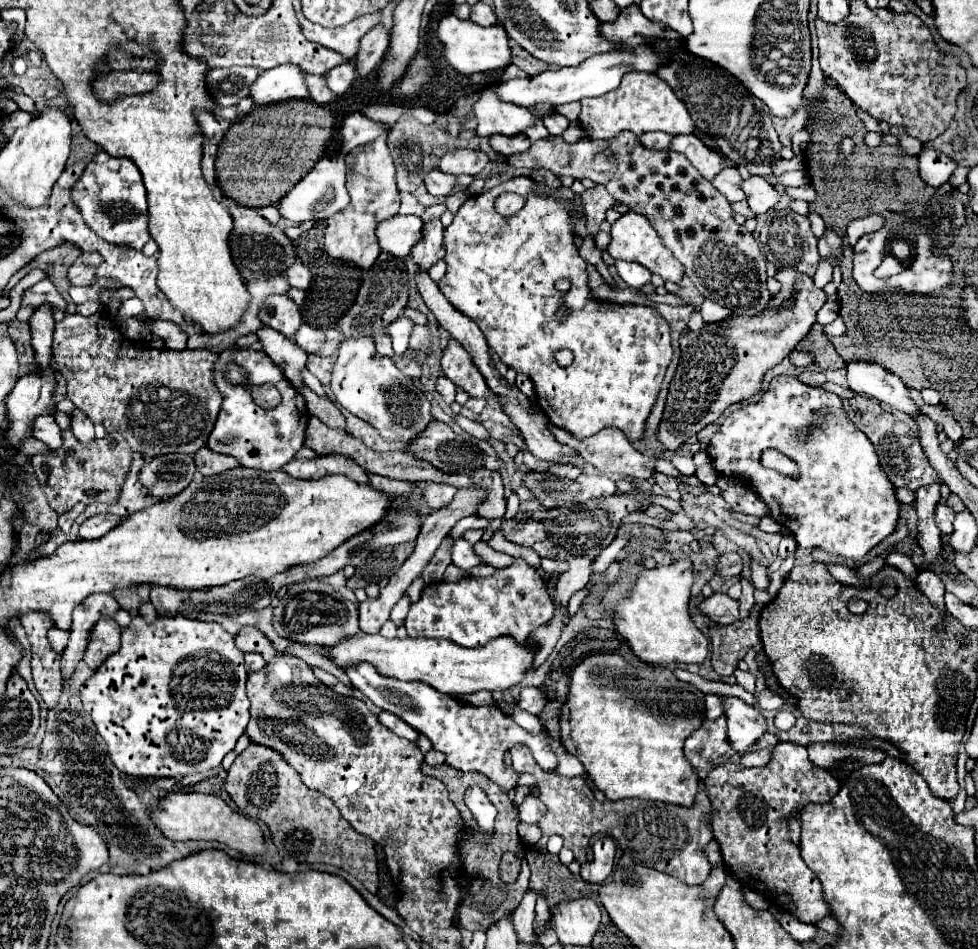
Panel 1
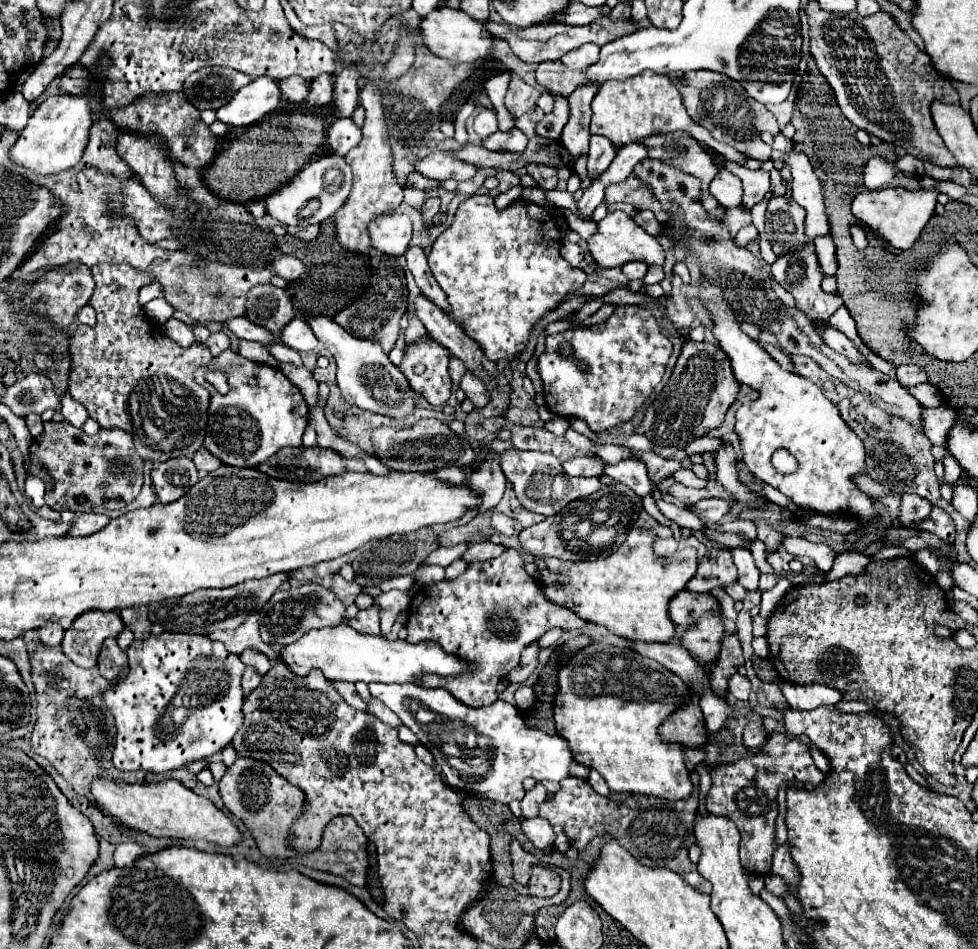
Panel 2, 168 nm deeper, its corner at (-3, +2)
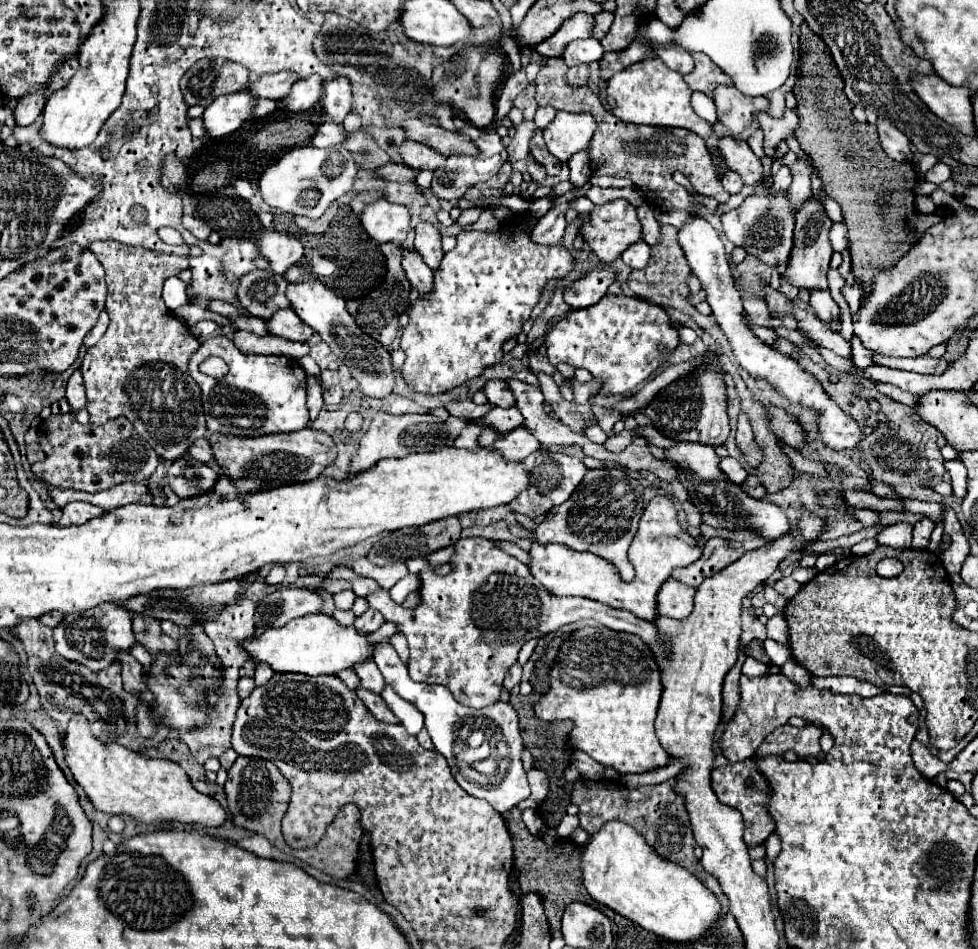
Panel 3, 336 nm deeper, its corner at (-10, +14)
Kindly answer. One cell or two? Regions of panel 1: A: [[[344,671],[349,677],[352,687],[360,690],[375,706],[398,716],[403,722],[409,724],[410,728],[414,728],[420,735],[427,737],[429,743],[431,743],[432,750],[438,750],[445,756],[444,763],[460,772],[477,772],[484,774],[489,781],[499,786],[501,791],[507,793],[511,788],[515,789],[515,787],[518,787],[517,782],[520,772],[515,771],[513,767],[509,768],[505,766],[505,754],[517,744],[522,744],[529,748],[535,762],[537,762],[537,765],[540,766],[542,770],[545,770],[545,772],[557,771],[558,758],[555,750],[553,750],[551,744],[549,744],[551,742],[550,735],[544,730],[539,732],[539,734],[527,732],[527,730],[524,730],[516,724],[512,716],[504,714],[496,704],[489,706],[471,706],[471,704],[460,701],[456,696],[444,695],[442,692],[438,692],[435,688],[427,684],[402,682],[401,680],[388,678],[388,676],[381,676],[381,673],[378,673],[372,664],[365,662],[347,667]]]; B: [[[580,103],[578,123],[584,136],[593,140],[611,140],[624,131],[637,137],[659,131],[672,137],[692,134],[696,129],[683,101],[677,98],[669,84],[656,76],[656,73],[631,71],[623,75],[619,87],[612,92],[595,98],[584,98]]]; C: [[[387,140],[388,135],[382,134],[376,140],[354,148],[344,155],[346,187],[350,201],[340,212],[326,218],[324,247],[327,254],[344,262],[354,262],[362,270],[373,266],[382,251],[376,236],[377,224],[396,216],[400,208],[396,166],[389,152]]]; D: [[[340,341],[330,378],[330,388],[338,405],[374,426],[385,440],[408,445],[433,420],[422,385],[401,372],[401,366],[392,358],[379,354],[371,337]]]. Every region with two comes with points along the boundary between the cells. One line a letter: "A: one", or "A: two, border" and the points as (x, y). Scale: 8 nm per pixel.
A: one
B: one
C: one
D: one

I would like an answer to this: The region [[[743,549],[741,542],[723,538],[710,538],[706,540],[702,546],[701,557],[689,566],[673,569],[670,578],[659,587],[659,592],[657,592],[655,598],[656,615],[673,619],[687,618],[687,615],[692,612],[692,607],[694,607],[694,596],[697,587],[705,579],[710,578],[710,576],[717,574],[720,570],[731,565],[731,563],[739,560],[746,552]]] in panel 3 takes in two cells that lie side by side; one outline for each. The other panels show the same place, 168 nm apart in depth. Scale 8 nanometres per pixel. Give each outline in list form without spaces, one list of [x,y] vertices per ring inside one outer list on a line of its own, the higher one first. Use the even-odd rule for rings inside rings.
[[[710,538],[702,546],[701,557],[693,564],[673,569],[670,577],[686,586],[699,587],[705,579],[739,560],[745,550],[741,542],[723,538]]]
[[[669,578],[659,587],[656,601],[656,615],[673,619],[687,618],[694,607],[696,588],[686,586]]]

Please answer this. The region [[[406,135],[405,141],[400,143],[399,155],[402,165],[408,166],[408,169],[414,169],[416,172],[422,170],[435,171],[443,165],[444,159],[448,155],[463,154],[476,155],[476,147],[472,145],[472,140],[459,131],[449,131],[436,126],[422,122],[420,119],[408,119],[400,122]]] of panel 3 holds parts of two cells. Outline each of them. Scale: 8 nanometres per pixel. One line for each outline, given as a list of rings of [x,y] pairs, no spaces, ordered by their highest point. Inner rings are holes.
[[[420,119],[404,120],[400,122],[400,126],[406,139],[420,142],[435,150],[435,153],[442,154],[444,158],[453,154],[476,155],[477,153],[472,140],[459,131],[449,131],[440,125],[428,124]]]
[[[409,139],[400,143],[399,155],[402,165],[408,166],[408,169],[414,169],[416,172],[420,170],[435,171],[443,165],[445,159],[442,154],[435,153],[435,150]]]

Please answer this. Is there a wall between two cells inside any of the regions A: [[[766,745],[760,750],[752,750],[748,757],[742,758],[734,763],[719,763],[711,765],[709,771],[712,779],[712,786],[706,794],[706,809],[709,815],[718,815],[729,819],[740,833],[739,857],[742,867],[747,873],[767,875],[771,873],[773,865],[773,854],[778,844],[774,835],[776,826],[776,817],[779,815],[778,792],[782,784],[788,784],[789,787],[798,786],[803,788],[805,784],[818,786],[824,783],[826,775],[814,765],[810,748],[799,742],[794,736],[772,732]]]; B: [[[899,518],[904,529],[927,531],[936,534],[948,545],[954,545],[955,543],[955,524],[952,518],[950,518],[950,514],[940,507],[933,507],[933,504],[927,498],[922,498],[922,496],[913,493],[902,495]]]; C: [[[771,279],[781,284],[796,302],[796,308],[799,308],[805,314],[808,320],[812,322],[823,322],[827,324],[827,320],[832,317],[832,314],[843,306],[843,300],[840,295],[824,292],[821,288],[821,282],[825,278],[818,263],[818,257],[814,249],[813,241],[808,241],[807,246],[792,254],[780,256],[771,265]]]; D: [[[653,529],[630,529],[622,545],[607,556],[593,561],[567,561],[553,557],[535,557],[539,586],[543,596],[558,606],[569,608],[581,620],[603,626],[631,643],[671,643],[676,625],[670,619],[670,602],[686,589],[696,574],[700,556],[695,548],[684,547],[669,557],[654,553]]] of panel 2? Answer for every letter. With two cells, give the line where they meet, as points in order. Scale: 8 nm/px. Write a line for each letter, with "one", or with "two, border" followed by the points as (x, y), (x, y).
A: one
B: two, border (932, 506), (926, 519), (923, 519), (916, 525), (911, 524), (908, 528)
C: one
D: one

